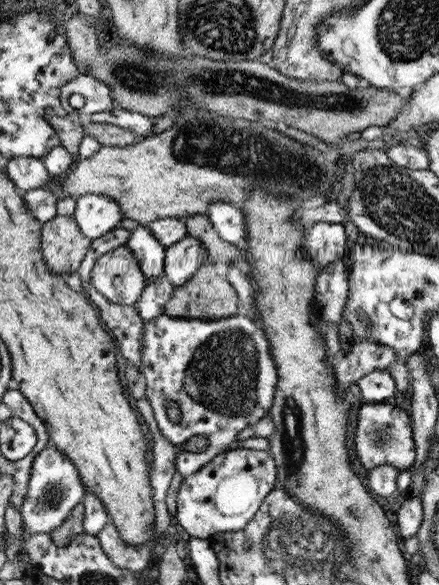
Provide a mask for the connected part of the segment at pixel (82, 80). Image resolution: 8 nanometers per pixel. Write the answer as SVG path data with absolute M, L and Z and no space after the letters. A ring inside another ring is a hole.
M79 73L74 79L65 83L61 89L60 99L61 106L68 114L77 111L81 115L83 114L84 117L119 107L117 101L113 100L109 85L106 85L103 81L98 81L95 77L88 74ZM74 93L82 95L85 99L85 104L81 109L72 108L68 102L68 98Z

